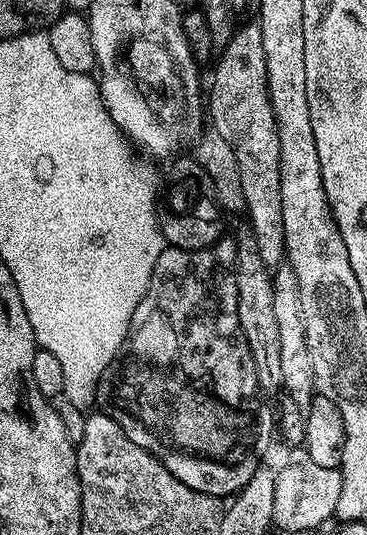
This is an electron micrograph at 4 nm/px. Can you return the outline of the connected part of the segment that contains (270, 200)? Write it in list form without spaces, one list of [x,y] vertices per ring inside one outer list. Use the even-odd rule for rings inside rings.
[[[256,24],[239,25],[226,46],[221,47],[222,54],[213,63],[214,83],[208,90],[208,122],[213,130],[236,152],[236,164],[240,164],[240,188],[246,201],[244,211],[248,224],[256,236],[256,245],[260,248],[260,257],[269,268],[274,268],[283,261],[286,254],[284,244],[284,208],[280,196],[280,136],[276,116],[272,112],[270,93],[268,92],[268,64],[264,60],[264,40]]]

